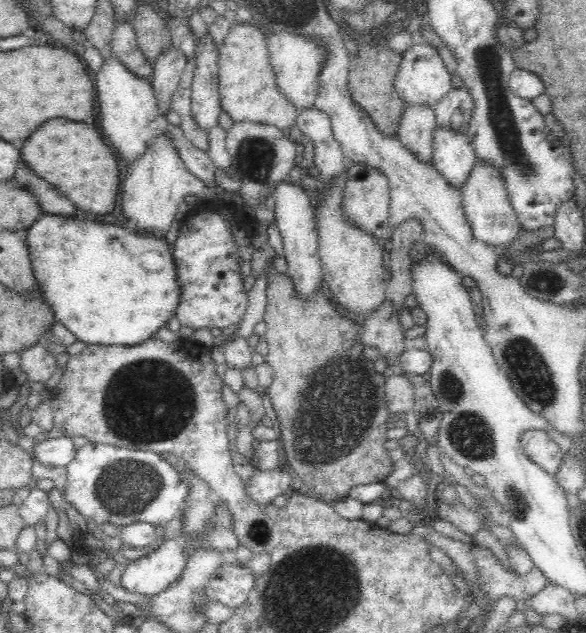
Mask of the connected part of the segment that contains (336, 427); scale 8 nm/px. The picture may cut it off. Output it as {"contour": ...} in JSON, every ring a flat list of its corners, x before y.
{"contour":[[267,264,267,275,269,276,269,285,267,285,267,306,265,309,264,321,267,323,266,343,268,345,268,353,265,356,266,363,274,369,272,384,267,388,267,393,271,398,275,413,281,424,280,447,281,452,286,455,286,466,293,472,296,478,301,479,304,489,313,496,323,498,330,503,342,500,348,495,348,491,355,485,363,485,366,483,377,483,384,481,388,475,393,473,393,461,389,456,389,450,385,448,387,441,387,422,391,418,389,409,387,408,387,400,385,397,385,381,386,374,378,373,375,370,374,362,369,361,363,356,364,346,360,343,360,331,363,325,354,323,352,318,345,316,341,309,338,309,334,303,326,297,320,290,311,295,309,299,300,299,300,295,296,293,295,287,291,282,290,276,285,273,279,273,273,267,273,264]]}

